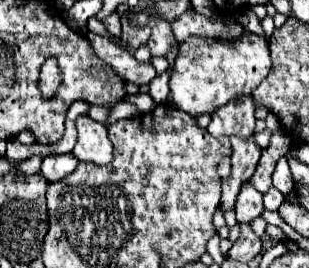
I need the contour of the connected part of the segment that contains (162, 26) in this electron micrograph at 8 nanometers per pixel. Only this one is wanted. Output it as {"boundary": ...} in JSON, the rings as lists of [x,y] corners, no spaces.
{"boundary":[[[159,21],[155,27],[153,27],[153,33],[149,37],[149,43],[147,47],[151,49],[151,55],[167,55],[167,51],[177,45],[175,37],[173,37],[173,31],[169,27],[169,21]]]}

